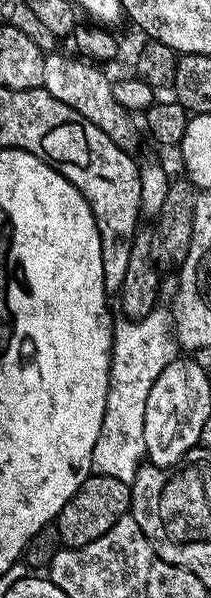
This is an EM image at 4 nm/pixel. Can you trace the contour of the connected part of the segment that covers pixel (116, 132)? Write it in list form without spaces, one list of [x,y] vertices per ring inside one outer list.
[[[52,51],[45,56],[42,67],[42,79],[44,80],[42,88],[50,95],[54,95],[58,103],[66,103],[66,107],[78,111],[78,115],[90,119],[90,123],[94,123],[94,127],[103,131],[114,144],[128,147],[132,141],[132,119],[134,117],[114,99],[113,78],[108,78],[100,70],[103,68],[91,60],[81,59],[79,56],[76,56],[77,58],[67,57],[66,54],[60,52]]]

